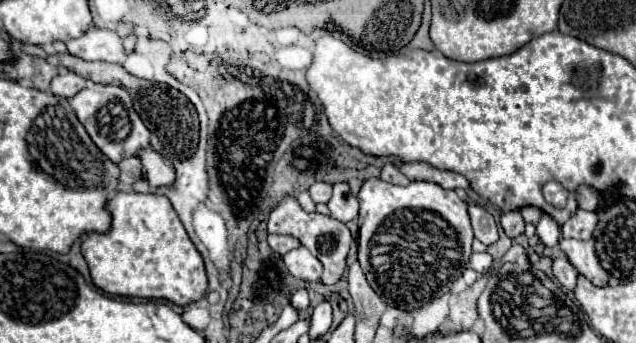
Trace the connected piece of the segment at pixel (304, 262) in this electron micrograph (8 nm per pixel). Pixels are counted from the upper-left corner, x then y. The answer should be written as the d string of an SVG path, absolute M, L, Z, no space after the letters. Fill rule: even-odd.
M298 247L286 253L284 263L288 265L288 271L298 279L320 281L322 277L322 263L306 247Z

